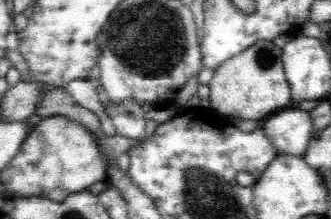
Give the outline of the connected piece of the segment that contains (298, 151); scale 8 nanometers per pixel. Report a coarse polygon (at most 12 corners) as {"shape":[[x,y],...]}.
{"shape":[[309,111],[274,113],[260,126],[277,154],[299,157],[314,133]]}

